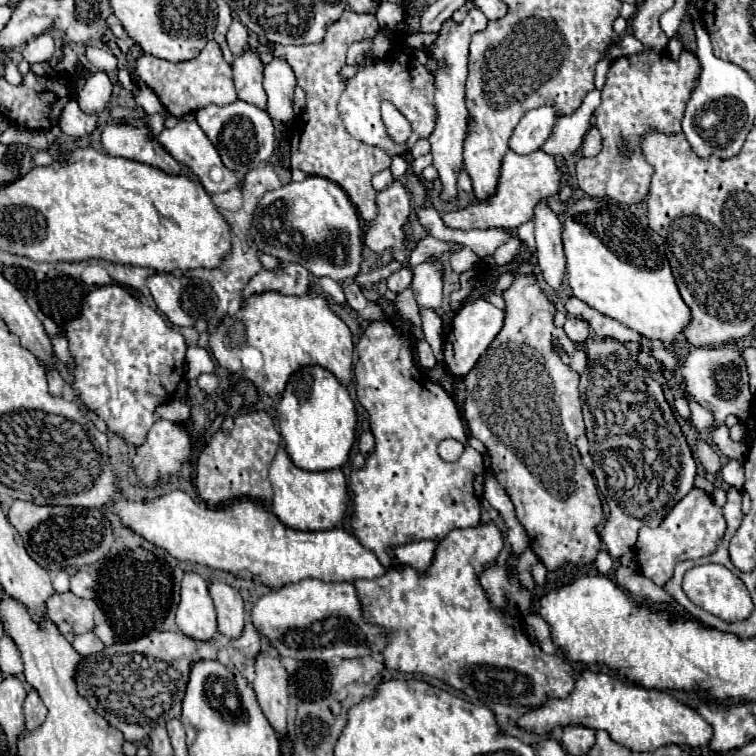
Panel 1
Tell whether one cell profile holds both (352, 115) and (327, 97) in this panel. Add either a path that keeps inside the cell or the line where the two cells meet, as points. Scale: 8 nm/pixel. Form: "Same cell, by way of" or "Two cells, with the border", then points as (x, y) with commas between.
Two cells, with the border (347, 81), (344, 93), (339, 101), (339, 113), (348, 132), (370, 146), (381, 146), (384, 150), (388, 151), (391, 157)

